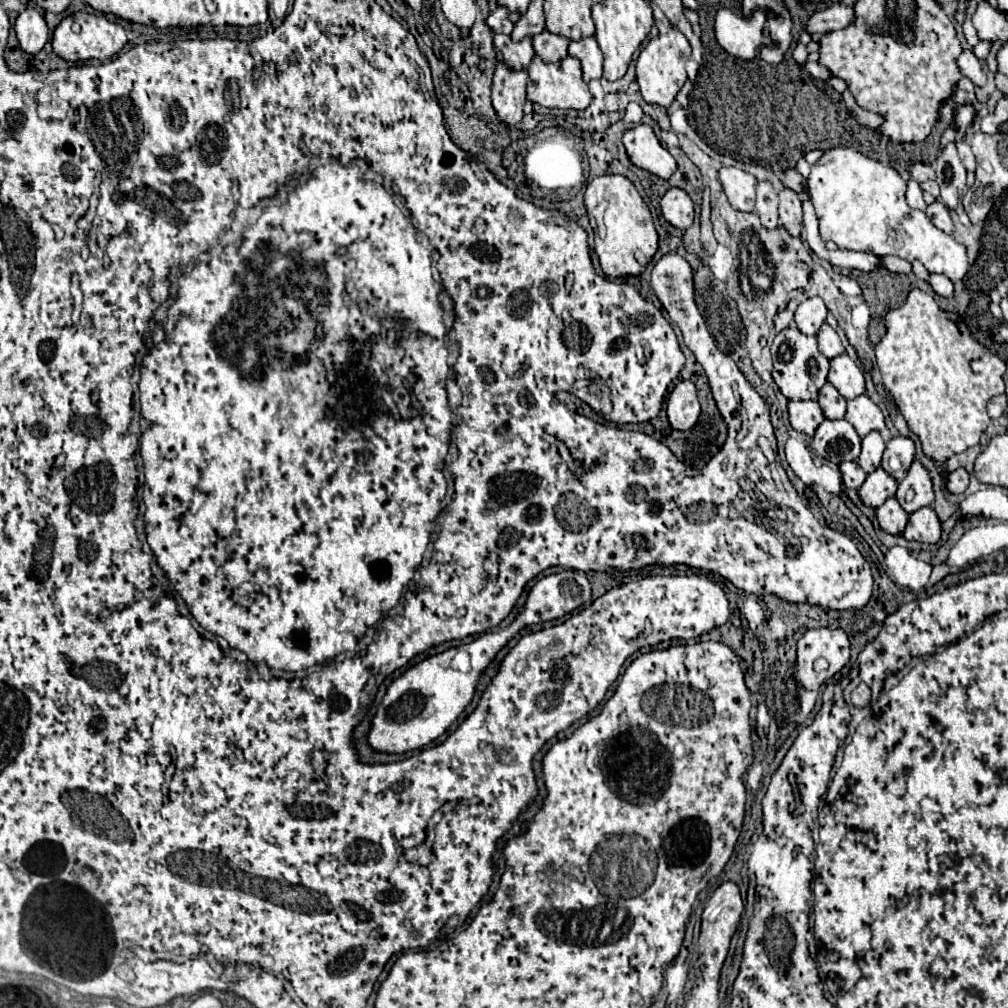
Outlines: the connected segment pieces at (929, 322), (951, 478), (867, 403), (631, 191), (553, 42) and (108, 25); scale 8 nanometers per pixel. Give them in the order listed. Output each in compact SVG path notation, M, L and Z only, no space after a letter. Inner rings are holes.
M912 289L906 303L894 311L888 311L884 321L886 335L874 347L884 385L890 391L896 407L904 415L910 431L918 435L924 455L940 465L946 465L952 455L980 443L980 437L990 423L986 403L994 395L1004 393L1002 375L1006 373L1006 363L1000 357L992 355L978 341L974 341L966 329L962 333L958 323L936 305L934 297L920 289Z
M964 468L951 472L946 479L946 489L950 493L964 493L970 482L970 474Z
M866 393L848 401L846 421L854 425L854 429L860 437L866 437L870 431L882 431L886 427L882 411L870 401L870 397Z
M624 175L594 177L586 185L584 205L594 229L594 251L604 275L610 279L640 275L658 249L658 235L650 209L638 195L636 187Z
M542 31L536 37L532 37L532 47L536 57L540 57L544 63L556 63L568 55L568 39Z
M84 11L62 19L62 23L54 29L54 35L52 35L54 53L66 61L86 61L86 59L104 61L104 59L110 59L112 55L116 55L124 45L126 45L126 31L122 25L106 19L104 15L94 15L94 13L84 13ZM74 23L80 25L78 33L72 31Z

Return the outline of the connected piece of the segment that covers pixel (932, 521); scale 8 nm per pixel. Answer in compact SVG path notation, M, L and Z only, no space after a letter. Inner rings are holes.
M920 507L908 519L904 529L904 539L920 541L920 543L938 543L940 539L940 521L930 507Z

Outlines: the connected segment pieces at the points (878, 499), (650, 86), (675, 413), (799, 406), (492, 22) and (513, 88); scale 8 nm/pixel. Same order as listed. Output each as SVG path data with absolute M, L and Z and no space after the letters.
M882 467L876 469L874 473L870 473L866 477L866 481L862 483L862 487L858 489L858 495L862 499L864 505L868 507L880 507L888 497L894 497L896 495L896 487L898 487L898 481L892 479Z
M670 29L654 39L642 49L642 53L636 59L636 83L640 85L640 95L646 103L656 103L660 107L670 107L676 93L686 83L686 61L690 57L690 45L688 39L678 31Z
M680 381L670 393L666 401L666 409L668 409L668 421L672 429L680 429L680 431L692 429L692 425L696 425L700 415L700 403L696 397L694 383Z
M790 401L788 415L790 415L790 425L806 435L814 435L816 427L824 421L824 413L818 401Z
M496 7L494 11L490 11L490 15L486 17L486 25L494 31L494 33L512 33L512 23L508 19L508 11L504 7Z
M498 63L492 79L492 107L502 123L518 125L522 121L526 83L528 73L524 69L510 71L504 63Z

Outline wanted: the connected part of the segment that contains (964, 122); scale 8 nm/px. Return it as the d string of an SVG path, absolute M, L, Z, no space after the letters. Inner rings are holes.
M970 105L958 107L958 111L956 111L956 121L954 121L956 131L958 131L958 133L964 133L964 131L972 125L972 121L974 121L974 107L970 107Z

